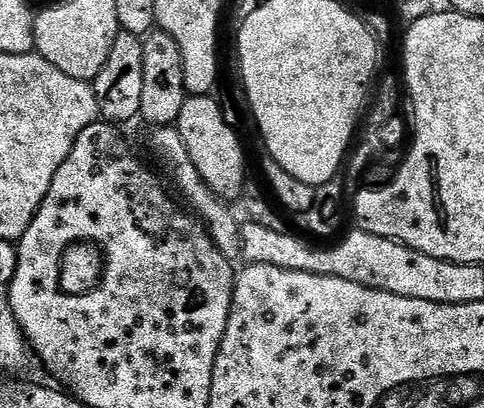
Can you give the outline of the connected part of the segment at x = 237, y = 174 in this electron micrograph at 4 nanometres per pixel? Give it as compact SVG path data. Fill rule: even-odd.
M189 96L182 104L175 128L182 136L186 152L190 152L190 160L194 160L194 168L198 168L198 176L202 176L204 183L220 198L239 199L246 189L244 146L235 128L228 123L223 108L214 99L212 96Z

